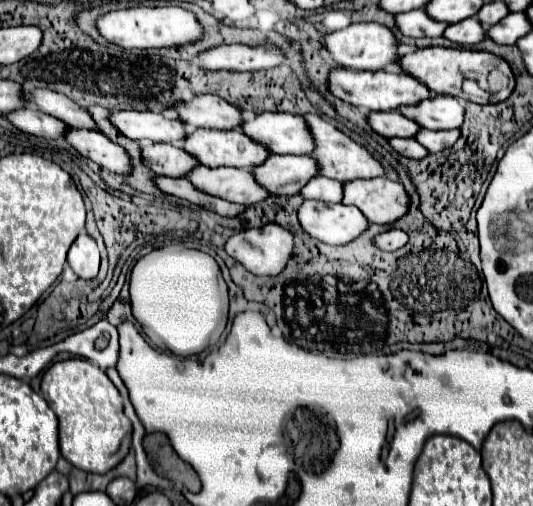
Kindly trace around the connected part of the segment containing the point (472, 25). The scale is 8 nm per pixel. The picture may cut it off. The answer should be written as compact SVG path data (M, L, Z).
M465 18L457 24L449 24L447 30L443 32L443 36L455 44L473 46L473 44L485 40L485 30L477 18Z

